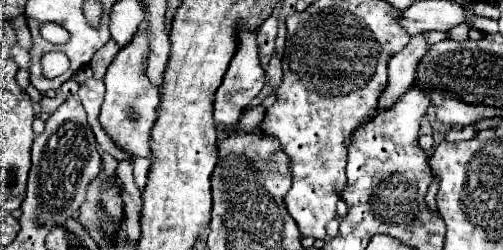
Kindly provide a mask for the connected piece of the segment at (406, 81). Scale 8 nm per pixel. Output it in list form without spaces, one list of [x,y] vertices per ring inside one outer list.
[[[411,36],[409,44],[389,60],[389,80],[379,96],[379,110],[387,110],[397,104],[399,98],[411,88],[415,82],[415,64],[419,64],[427,46],[429,44],[421,36]]]

